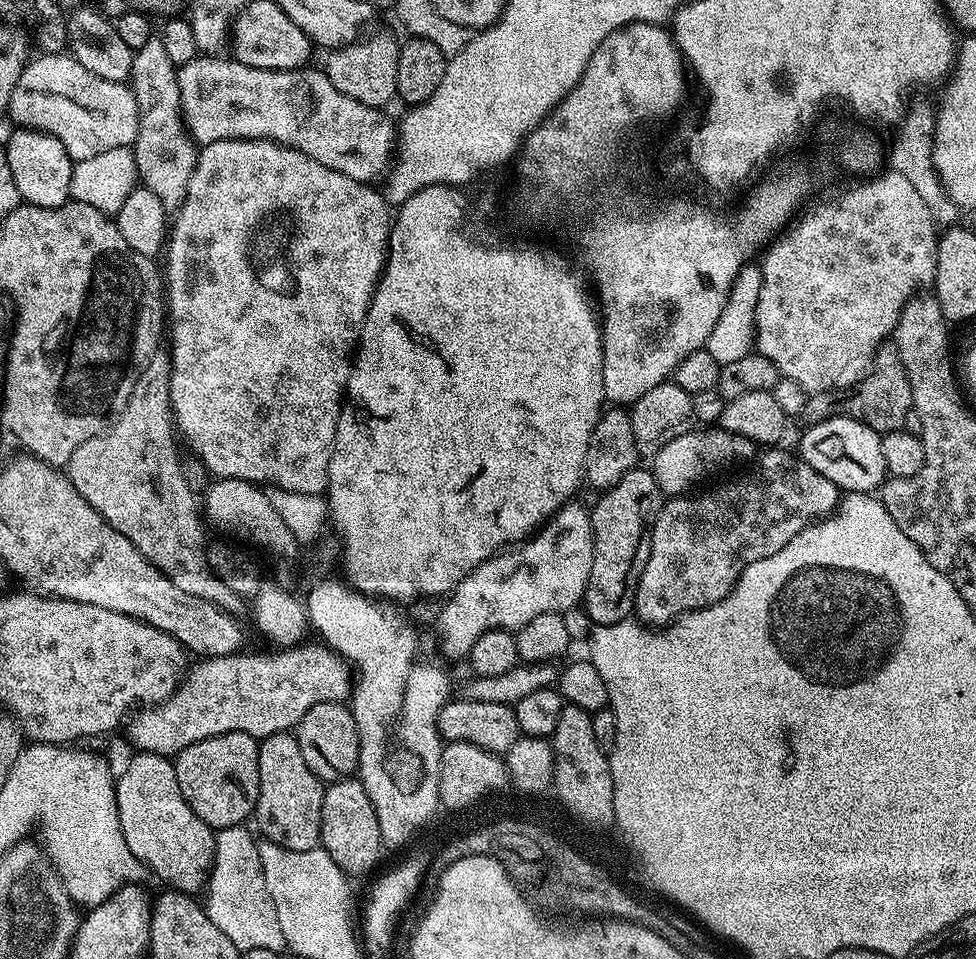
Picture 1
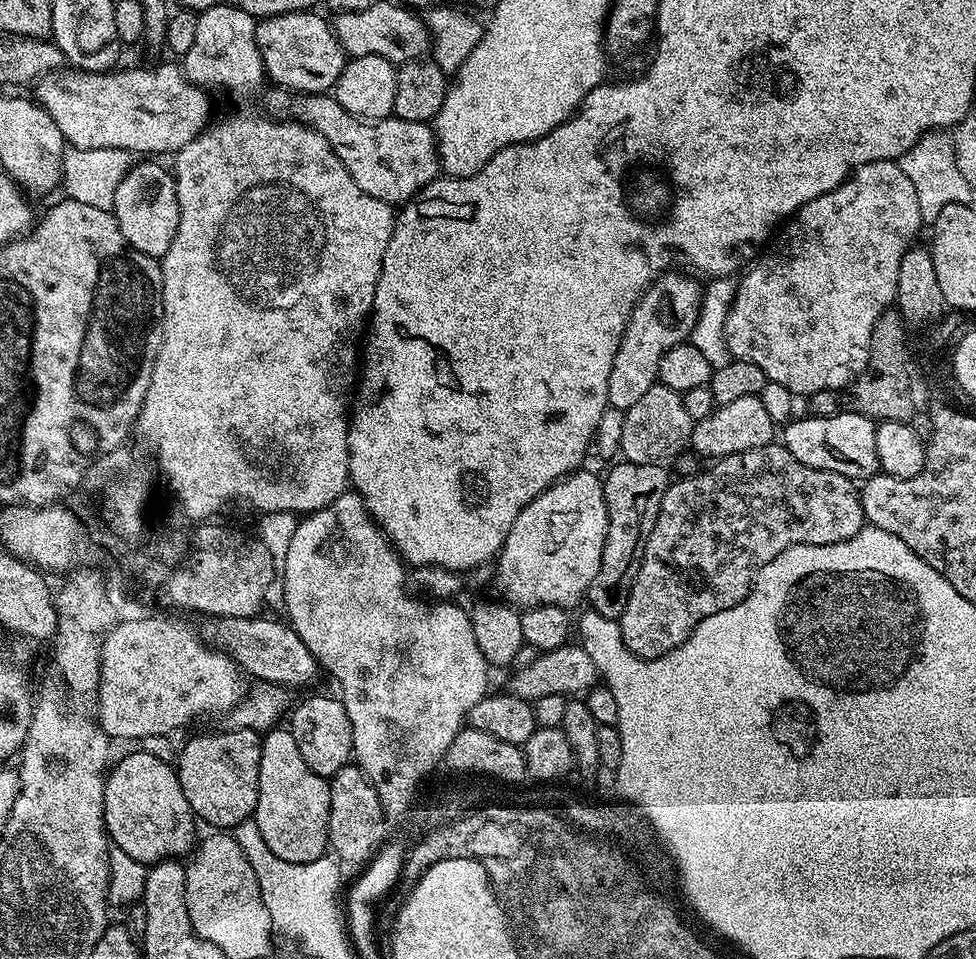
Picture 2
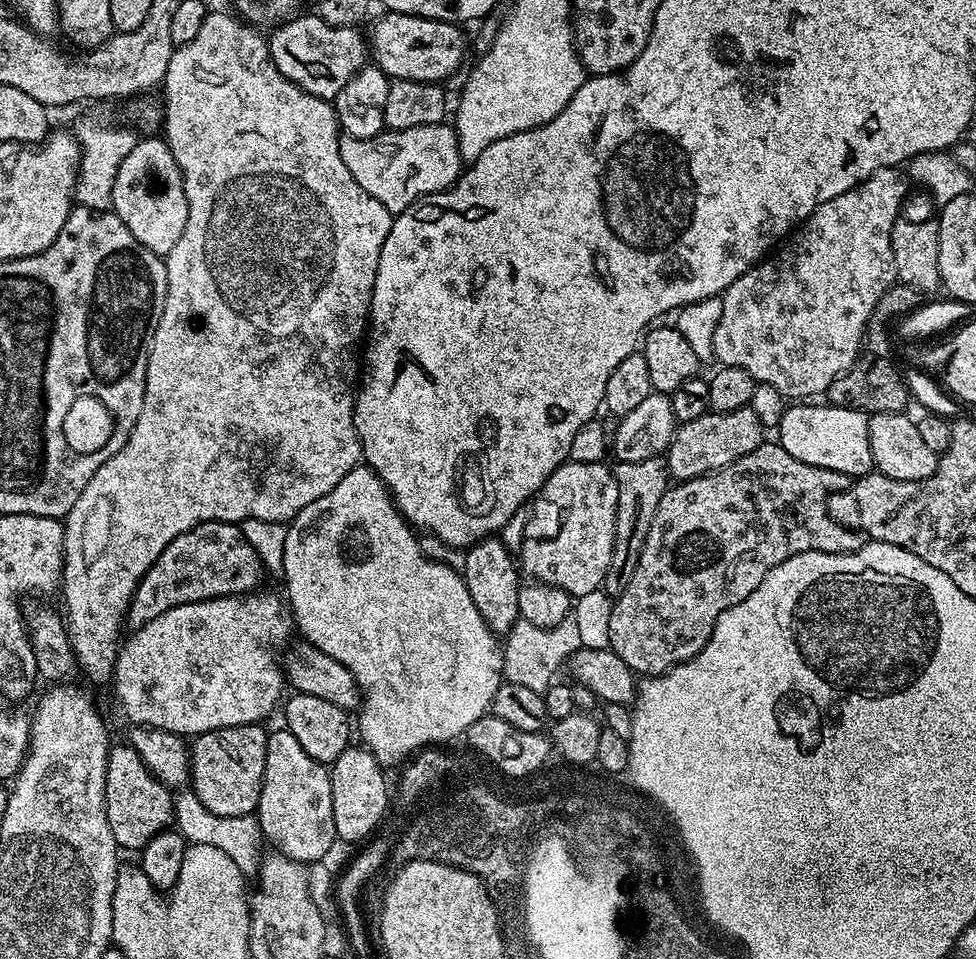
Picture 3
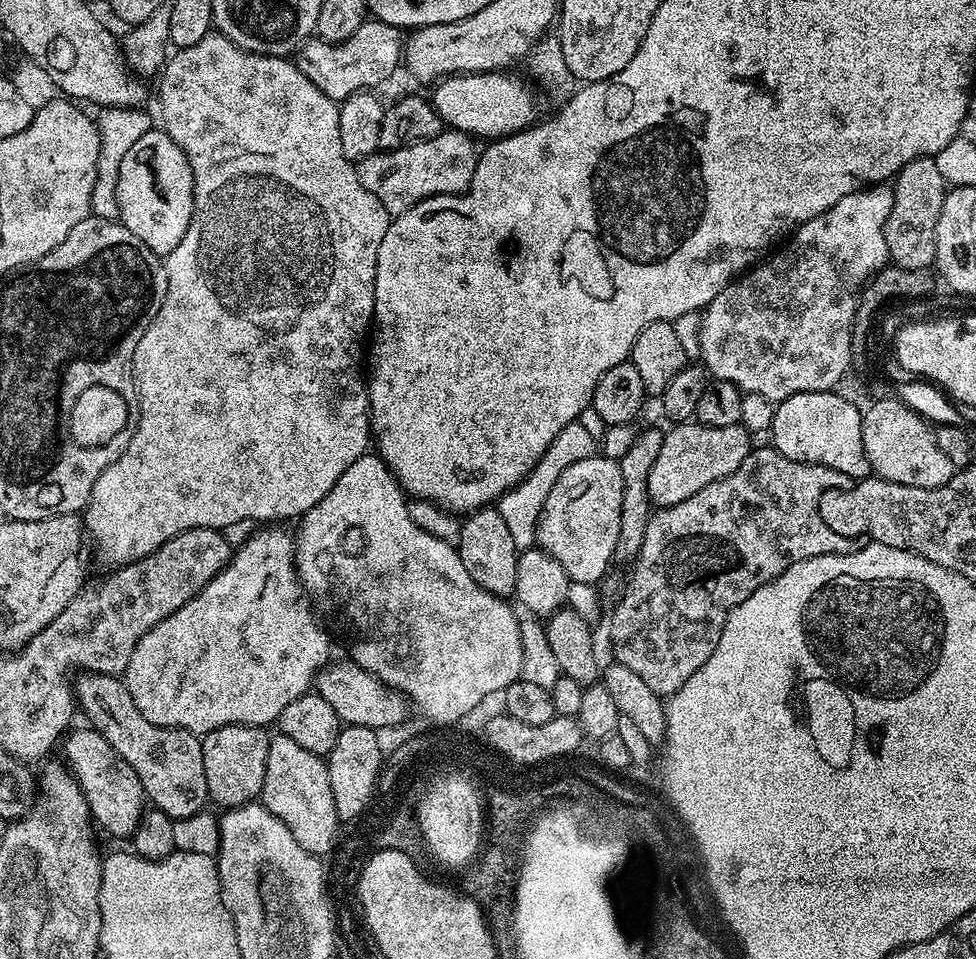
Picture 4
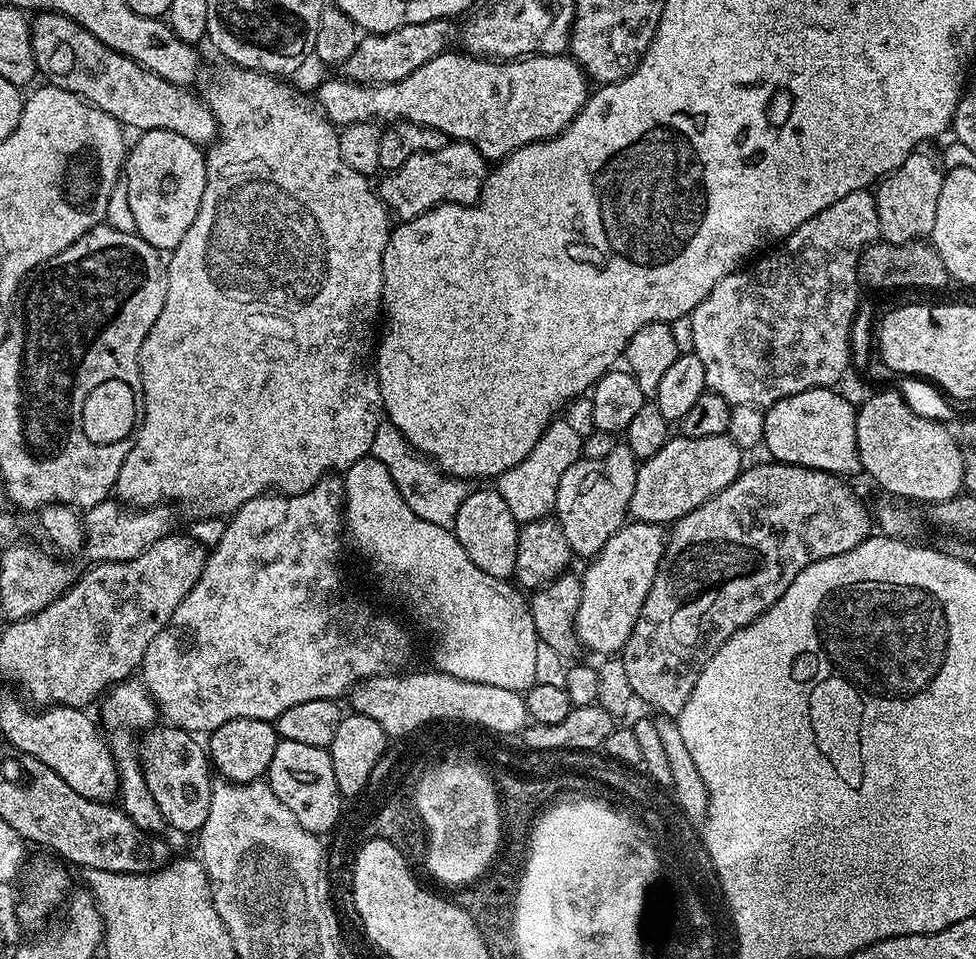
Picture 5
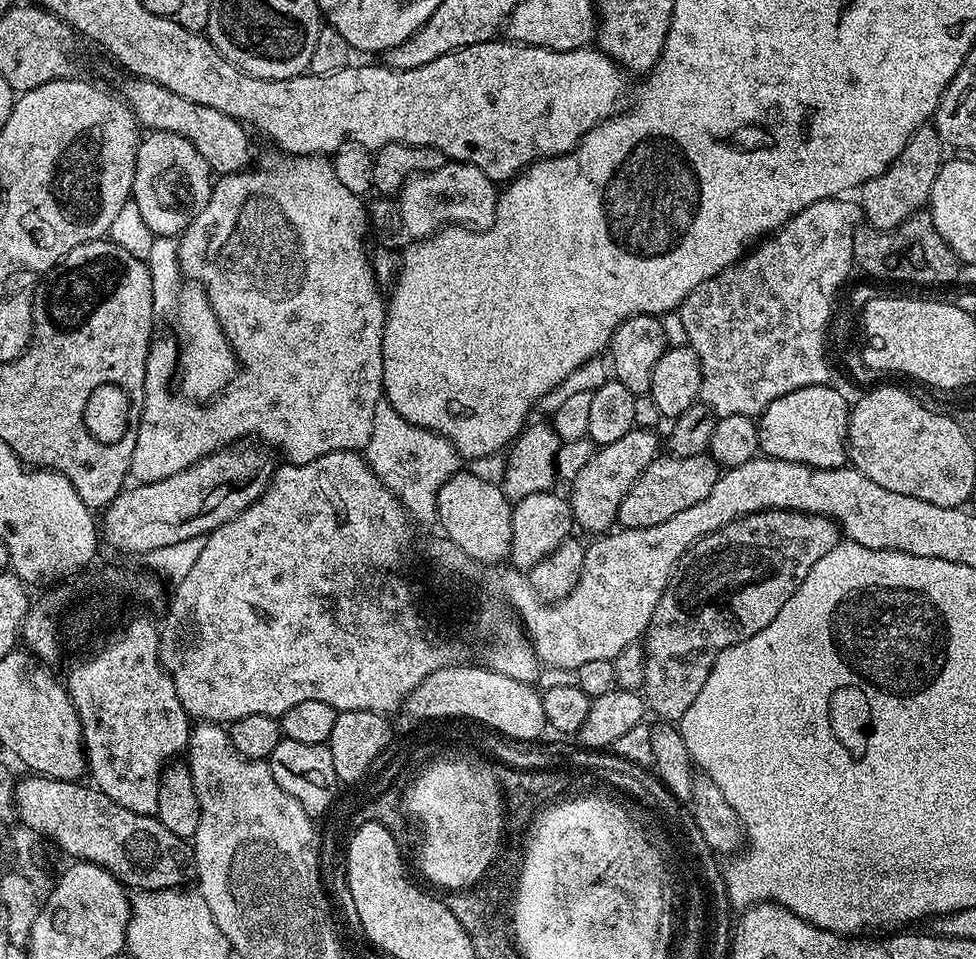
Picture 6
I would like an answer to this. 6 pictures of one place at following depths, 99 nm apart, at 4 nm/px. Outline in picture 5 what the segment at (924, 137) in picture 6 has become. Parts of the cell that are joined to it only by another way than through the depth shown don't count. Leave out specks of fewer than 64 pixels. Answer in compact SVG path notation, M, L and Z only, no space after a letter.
M925 150L911 152L894 171L875 185L878 226L883 243L914 244L931 237L934 213L938 210L938 194L942 190L944 172L941 165Z

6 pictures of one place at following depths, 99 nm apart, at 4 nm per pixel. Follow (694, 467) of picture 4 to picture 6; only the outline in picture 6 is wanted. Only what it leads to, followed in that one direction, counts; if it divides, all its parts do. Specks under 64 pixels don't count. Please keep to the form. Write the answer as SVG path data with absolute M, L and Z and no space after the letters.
M657 455L656 459L642 470L642 474L630 486L626 498L616 511L616 524L620 528L645 528L658 526L658 522L666 522L666 518L674 518L674 514L694 506L694 502L702 502L710 490L714 490L714 482L719 478L721 469L711 456L674 456Z

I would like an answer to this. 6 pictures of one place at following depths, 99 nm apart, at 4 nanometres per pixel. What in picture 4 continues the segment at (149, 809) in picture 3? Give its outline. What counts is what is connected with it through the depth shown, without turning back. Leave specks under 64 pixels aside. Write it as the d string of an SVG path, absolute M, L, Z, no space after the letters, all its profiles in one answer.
M91 726L83 727L73 727L63 737L63 759L66 761L66 767L80 784L88 803L89 817L99 827L101 824L110 835L131 838L136 833L136 827L140 825L140 817L146 811L142 782L138 782L138 774L134 774L130 762L126 762L126 758L122 758L122 754L118 754L118 750L114 750L114 746L106 742L106 738L102 738L102 734L98 734Z

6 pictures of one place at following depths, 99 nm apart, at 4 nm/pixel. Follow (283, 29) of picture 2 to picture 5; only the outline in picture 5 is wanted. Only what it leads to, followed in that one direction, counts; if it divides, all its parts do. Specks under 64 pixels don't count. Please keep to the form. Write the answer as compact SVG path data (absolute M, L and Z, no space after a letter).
M451 19L431 20L407 24L393 32L373 32L361 35L358 50L346 58L342 72L347 79L358 84L396 84L402 78L414 74L418 66L426 66L430 58L449 51L458 36L458 28Z

